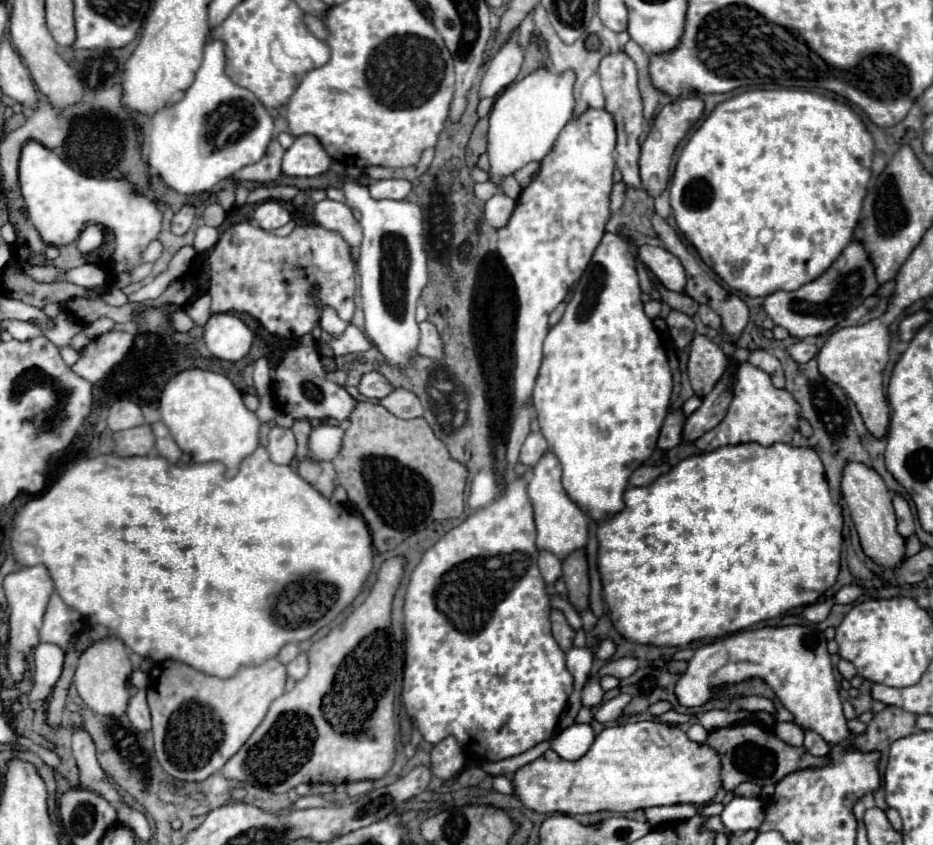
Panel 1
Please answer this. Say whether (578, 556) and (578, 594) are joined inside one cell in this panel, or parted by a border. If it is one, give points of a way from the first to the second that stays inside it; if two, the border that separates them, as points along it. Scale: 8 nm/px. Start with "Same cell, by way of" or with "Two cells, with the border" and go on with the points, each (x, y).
Same cell, by way of (581, 575)

